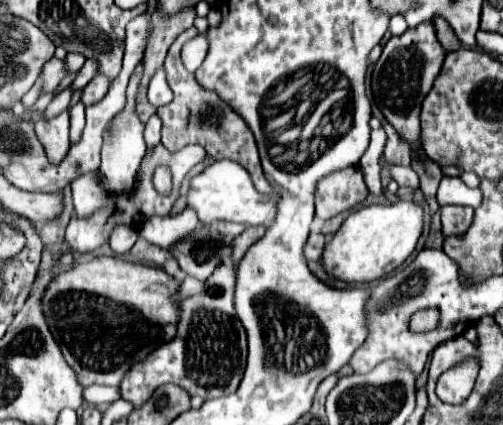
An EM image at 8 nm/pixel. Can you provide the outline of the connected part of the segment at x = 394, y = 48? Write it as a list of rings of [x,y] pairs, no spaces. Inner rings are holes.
[[[425,22],[417,28],[409,28],[403,36],[393,36],[385,44],[381,58],[375,64],[373,76],[371,76],[371,88],[373,88],[373,98],[377,106],[381,108],[385,118],[391,122],[391,126],[401,134],[401,138],[407,140],[419,164],[425,164],[425,160],[419,156],[421,102],[425,100],[425,94],[429,94],[429,90],[433,88],[433,82],[437,80],[437,74],[441,72],[443,60],[445,60],[445,50],[437,40],[435,26]]]

